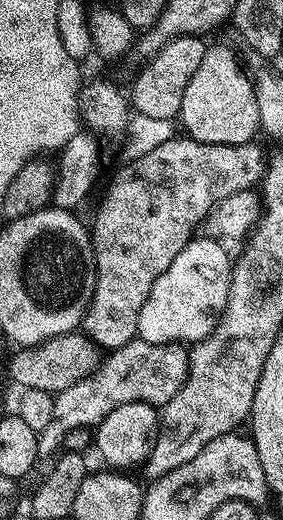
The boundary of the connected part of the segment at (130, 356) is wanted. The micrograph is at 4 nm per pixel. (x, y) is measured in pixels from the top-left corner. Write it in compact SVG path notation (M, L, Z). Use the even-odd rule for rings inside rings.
M132 344L110 351L100 361L99 367L85 376L85 380L77 380L77 384L65 388L65 392L54 395L53 420L49 420L49 428L38 431L40 455L54 455L70 430L98 426L105 416L109 416L109 412L113 412L113 408L121 408L121 404L144 402L156 408L166 406L173 396L177 396L187 379L188 357L188 347L183 344Z

